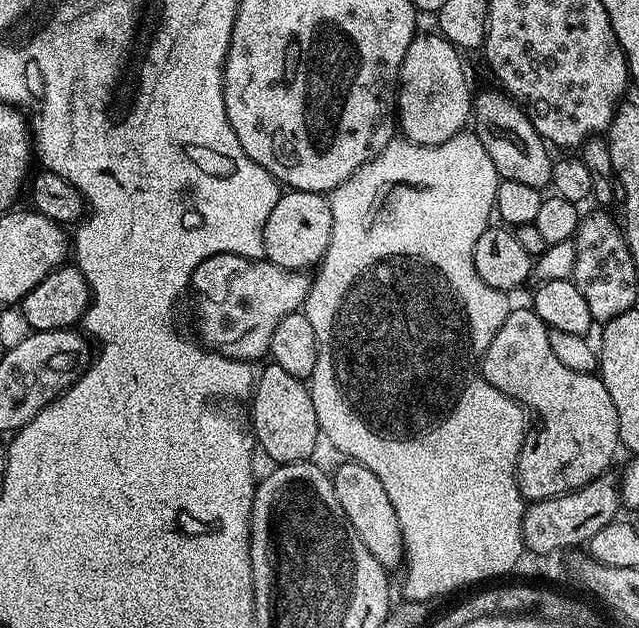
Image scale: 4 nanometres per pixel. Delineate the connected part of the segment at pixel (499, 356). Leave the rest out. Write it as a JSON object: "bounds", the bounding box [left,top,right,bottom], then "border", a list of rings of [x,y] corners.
{"bounds":[478,308,618,503],"border":[[[513,308],[478,362],[481,375],[495,389],[513,397],[527,410],[531,420],[532,417],[536,420],[524,434],[524,446],[516,464],[516,482],[528,503],[562,495],[568,485],[568,443],[574,443],[576,431],[586,435],[586,429],[614,423],[614,415],[618,415],[614,400],[596,373],[570,371],[555,357],[548,331],[535,309]]]}

